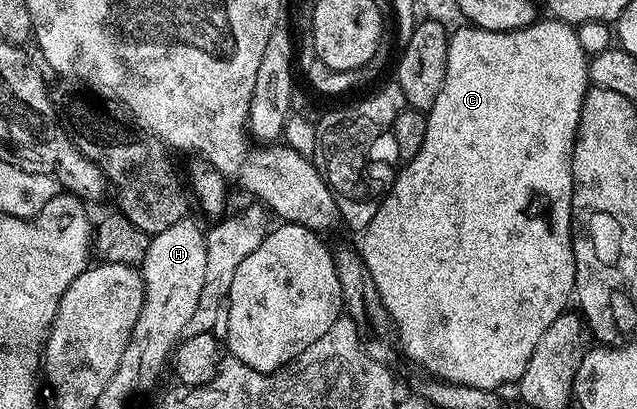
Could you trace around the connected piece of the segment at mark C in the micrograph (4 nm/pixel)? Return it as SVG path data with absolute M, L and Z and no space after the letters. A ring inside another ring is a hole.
M558 19L536 20L527 25L524 29L513 29L507 33L501 31L485 30L476 27L466 27L450 34L447 43L447 70L445 71L445 83L441 95L437 95L437 103L427 113L427 126L425 127L425 143L421 143L421 151L409 162L406 162L396 172L393 187L387 192L387 198L377 207L377 215L373 215L373 223L369 223L367 229L362 230L363 249L361 256L365 267L369 267L369 275L373 275L373 283L377 283L377 291L381 291L381 303L388 309L399 334L399 344L402 352L407 353L416 361L415 365L422 370L427 370L432 375L441 377L453 384L465 384L468 387L490 389L494 391L502 390L502 385L518 382L520 375L529 367L529 355L533 355L533 347L537 347L537 339L545 335L549 328L549 323L557 319L573 301L575 292L575 260L573 259L573 247L571 246L571 200L573 199L573 171L571 170L571 156L575 146L575 136L579 130L579 120L581 119L581 109L585 103L585 97L589 88L589 53L583 50L583 45L579 42L579 37L574 28L566 21Z

